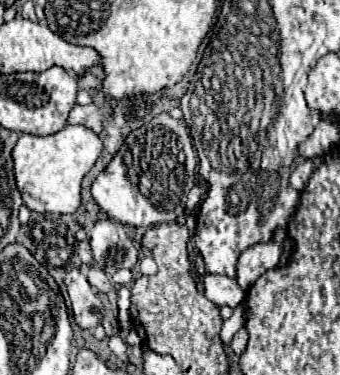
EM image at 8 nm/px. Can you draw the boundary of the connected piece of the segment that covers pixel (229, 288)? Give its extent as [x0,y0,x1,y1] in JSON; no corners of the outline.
[204,275,244,309]

